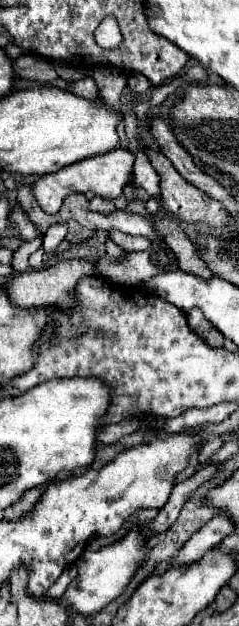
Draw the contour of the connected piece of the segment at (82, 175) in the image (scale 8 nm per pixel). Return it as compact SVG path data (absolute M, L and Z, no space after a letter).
M113 148L111 152L97 154L97 156L91 156L91 158L83 158L79 162L71 164L71 166L65 166L63 170L55 172L55 174L41 176L37 182L31 184L31 190L35 194L35 200L43 206L43 210L47 214L55 214L69 194L93 192L97 196L113 200L123 192L125 186L131 184L131 180L133 180L133 162L135 162L135 156L129 150Z

